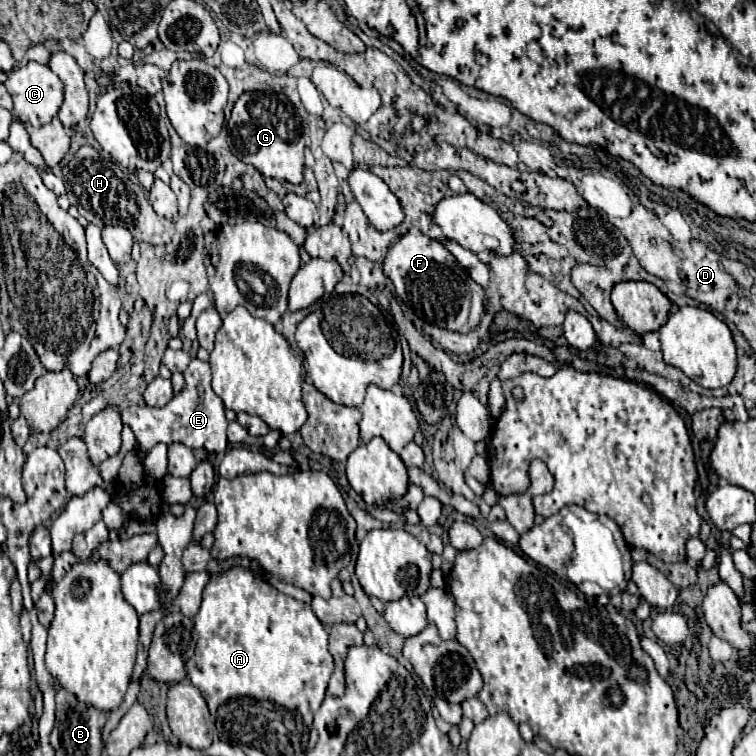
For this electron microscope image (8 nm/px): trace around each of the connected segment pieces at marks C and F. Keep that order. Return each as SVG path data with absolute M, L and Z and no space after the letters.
M28 62L20 68L14 68L8 72L8 80L4 82L8 88L8 94L14 100L14 110L12 114L20 118L22 122L28 122L32 126L44 126L48 124L60 110L64 102L64 84L62 80L46 66L38 62Z
M412 228L394 242L384 260L384 272L394 282L398 298L412 308L418 318L460 334L480 324L486 300L484 290L468 276L466 268L456 262L442 242L424 236L420 230Z

